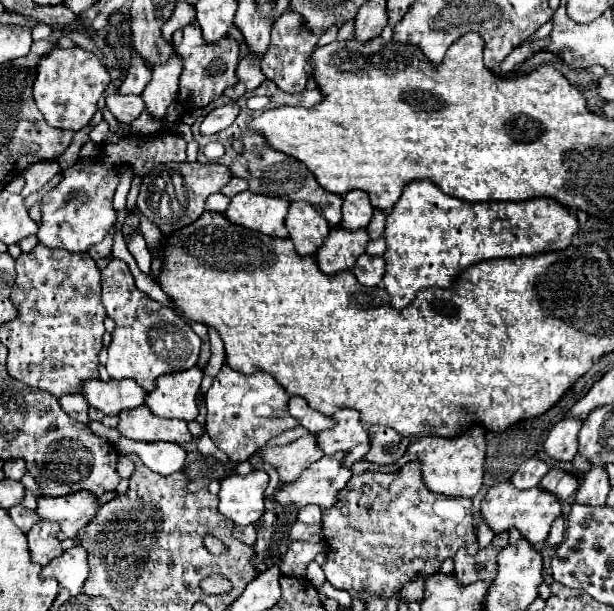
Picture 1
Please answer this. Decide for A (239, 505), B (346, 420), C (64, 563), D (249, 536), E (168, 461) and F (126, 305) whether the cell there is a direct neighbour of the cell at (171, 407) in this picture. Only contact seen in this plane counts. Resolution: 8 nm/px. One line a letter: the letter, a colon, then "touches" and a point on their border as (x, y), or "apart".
A: apart
B: apart
C: apart
D: apart
E: apart
F: touches (168, 373)

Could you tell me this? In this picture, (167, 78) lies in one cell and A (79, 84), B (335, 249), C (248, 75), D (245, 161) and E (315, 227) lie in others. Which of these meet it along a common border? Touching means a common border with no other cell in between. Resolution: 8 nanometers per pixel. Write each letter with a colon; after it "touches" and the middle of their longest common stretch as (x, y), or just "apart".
A: apart
B: apart
C: apart
D: apart
E: apart

